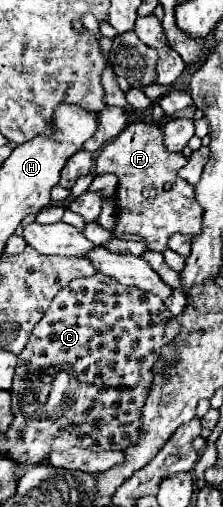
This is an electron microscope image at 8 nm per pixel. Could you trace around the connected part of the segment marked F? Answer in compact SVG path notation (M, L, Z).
M131 122L123 132L103 146L95 160L95 174L117 174L117 200L119 214L115 232L137 234L145 240L149 250L165 250L169 236L175 232L197 236L201 232L203 208L193 196L193 186L179 180L175 172L187 164L181 152L169 152L163 144L163 132L157 124Z

